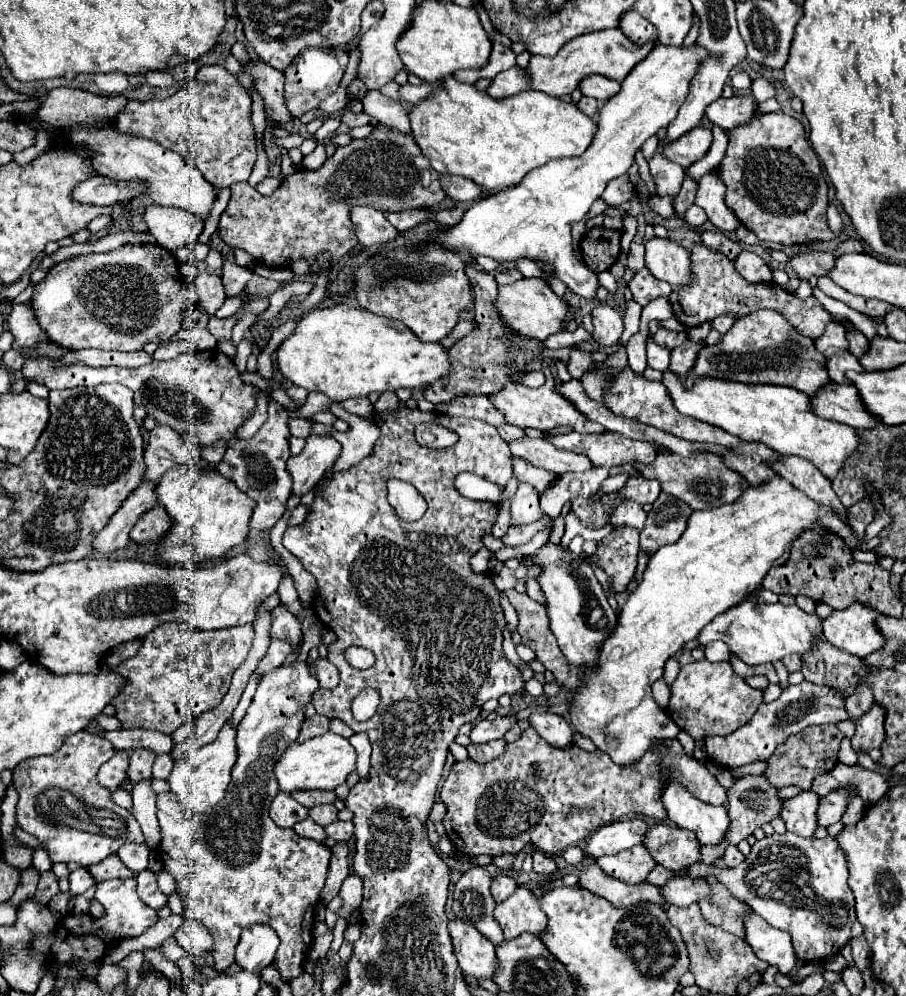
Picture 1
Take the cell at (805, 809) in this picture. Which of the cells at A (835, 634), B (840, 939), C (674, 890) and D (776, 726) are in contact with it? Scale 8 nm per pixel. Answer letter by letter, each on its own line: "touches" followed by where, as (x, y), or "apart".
A: apart
B: touches (799, 834)
C: apart
D: apart

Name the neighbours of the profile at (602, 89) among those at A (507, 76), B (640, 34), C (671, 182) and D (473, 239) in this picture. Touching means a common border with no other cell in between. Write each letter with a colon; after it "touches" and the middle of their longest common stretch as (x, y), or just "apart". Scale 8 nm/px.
A: apart
B: apart
C: apart
D: touches (614, 95)

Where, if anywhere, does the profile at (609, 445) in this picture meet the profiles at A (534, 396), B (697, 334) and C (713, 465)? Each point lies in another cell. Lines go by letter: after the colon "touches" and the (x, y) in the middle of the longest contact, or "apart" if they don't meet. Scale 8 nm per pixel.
A: touches (587, 432)
B: apart
C: touches (650, 463)

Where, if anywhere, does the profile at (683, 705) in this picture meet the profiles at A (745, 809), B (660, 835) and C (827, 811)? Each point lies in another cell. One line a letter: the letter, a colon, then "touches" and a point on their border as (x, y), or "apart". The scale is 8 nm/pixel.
A: apart
B: apart
C: apart

